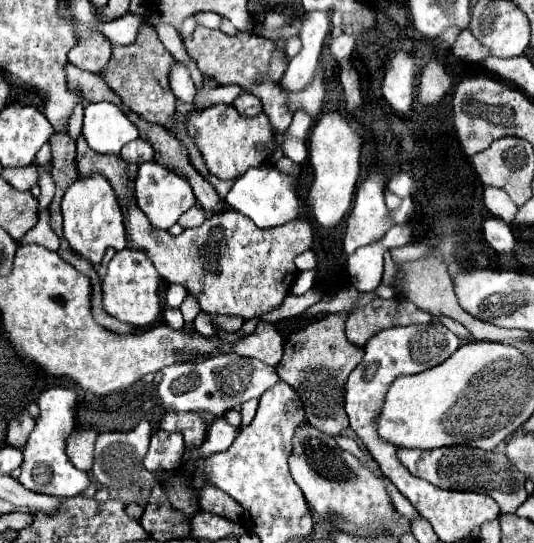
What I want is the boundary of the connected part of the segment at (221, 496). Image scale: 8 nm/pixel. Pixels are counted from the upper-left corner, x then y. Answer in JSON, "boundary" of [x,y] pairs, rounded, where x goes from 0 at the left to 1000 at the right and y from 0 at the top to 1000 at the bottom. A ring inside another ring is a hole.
{"boundary":[[[386,890],[378,901],[375,901],[378,915],[375,915],[375,934],[378,941],[390,941],[390,945],[404,945],[404,948],[416,948],[431,959],[446,959],[449,948],[453,948],[453,937],[449,930],[442,930],[442,923],[434,923],[434,915],[427,915],[419,904],[397,897],[393,890]]]}

